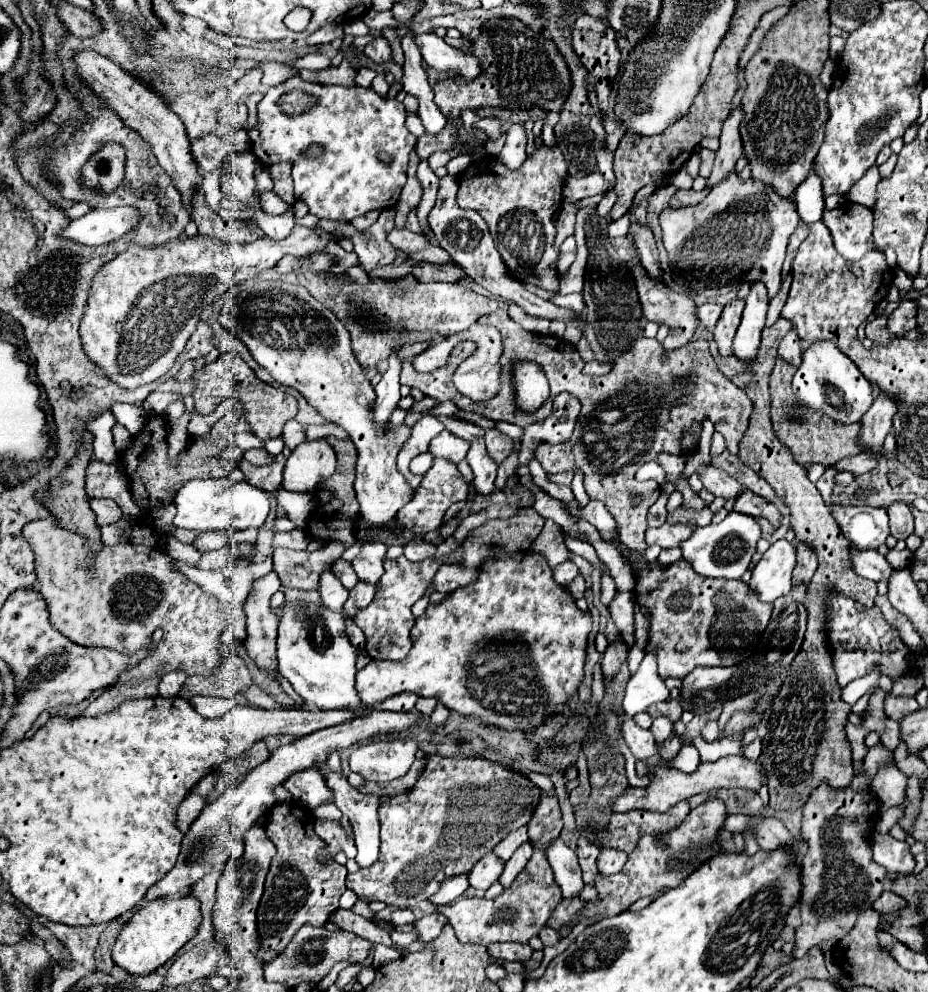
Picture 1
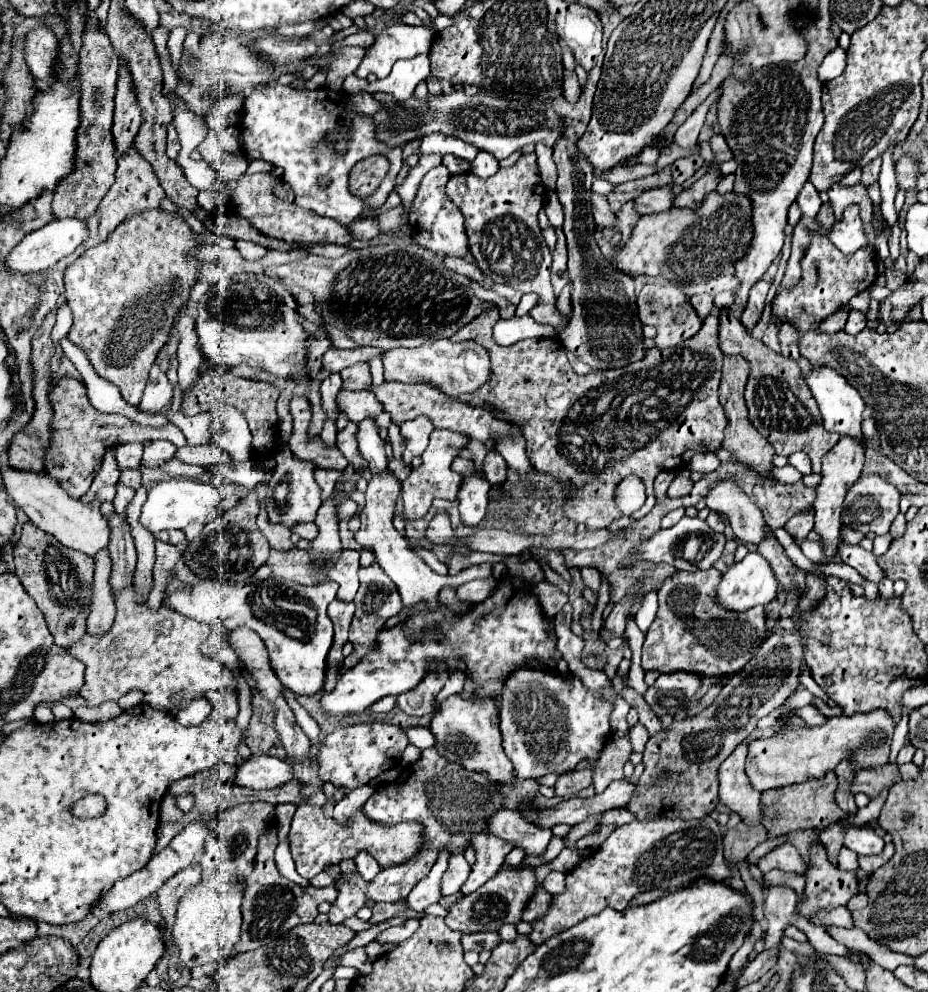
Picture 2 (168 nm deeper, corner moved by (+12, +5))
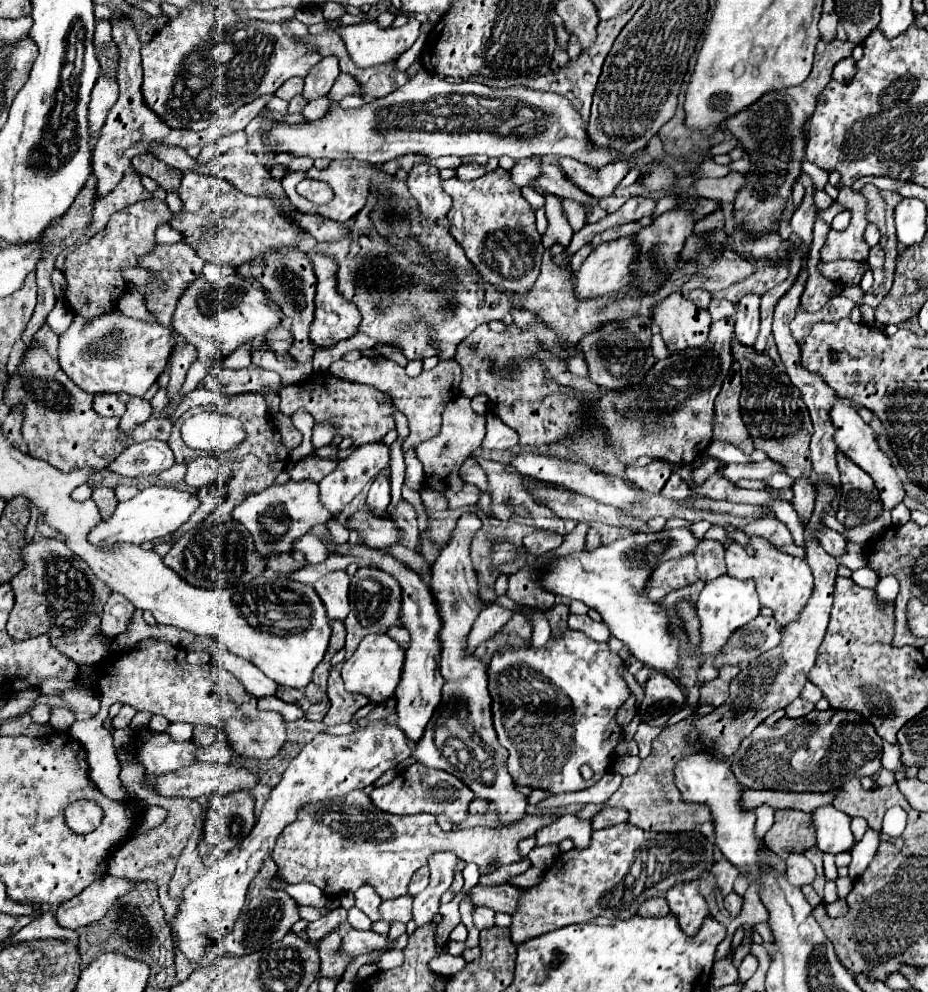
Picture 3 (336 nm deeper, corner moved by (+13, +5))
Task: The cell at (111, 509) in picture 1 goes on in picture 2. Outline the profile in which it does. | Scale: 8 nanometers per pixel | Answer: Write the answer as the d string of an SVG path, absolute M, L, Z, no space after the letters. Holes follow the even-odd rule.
M110 447L110 449L106 449L104 461L102 461L102 471L94 477L94 481L92 481L88 492L80 498L83 503L90 503L96 497L96 492L100 487L104 487L104 485L116 485L118 483L120 471L118 471L118 467L114 463L116 463L114 461L114 447Z

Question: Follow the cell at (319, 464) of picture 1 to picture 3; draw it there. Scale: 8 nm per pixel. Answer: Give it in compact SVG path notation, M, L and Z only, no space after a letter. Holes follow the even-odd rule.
M303 479L303 481L287 481L283 485L271 485L265 491L257 493L257 495L249 495L239 509L233 511L233 519L241 521L249 533L255 539L257 551L267 557L271 553L283 553L283 551L291 551L291 543L305 535L315 523L325 523L329 521L333 515L321 505L319 497L317 497L317 483ZM263 531L269 535L269 539L263 539Z

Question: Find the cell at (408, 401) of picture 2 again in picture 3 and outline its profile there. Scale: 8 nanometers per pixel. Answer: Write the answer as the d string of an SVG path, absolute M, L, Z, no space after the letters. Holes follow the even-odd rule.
M313 373L301 383L287 385L279 393L281 413L293 415L297 409L309 409L315 421L331 421L337 425L337 433L343 437L353 437L355 445L365 445L381 441L389 429L395 427L395 401L387 393L381 393L373 385L361 385L333 377L331 373Z

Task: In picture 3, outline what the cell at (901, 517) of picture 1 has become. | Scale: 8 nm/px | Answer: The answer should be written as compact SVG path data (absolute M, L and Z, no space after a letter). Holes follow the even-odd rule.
M837 453L837 465L841 469L841 503L835 517L847 529L877 519L883 513L883 503L869 473L859 469L843 453Z

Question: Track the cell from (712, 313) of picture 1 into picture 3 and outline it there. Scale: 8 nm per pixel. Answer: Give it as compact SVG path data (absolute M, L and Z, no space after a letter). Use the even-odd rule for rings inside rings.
M693 289L693 291L689 293L689 299L691 299L697 307L707 309L707 307L709 307L709 301L711 301L711 293L705 291L705 289Z

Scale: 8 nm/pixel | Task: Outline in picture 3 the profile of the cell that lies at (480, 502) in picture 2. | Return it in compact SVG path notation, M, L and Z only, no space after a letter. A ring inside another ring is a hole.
M463 513L457 519L449 545L433 563L431 591L443 619L441 675L445 685L443 699L435 709L433 719L427 723L423 737L413 749L413 759L427 767L453 773L457 779L465 781L465 785L469 785L477 797L485 797L487 801L495 803L495 811L501 813L501 823L513 823L527 811L527 795L519 793L513 779L509 777L507 749L501 747L493 729L491 697L487 691L487 667L465 651L465 637L483 609L483 601L477 593L477 575L469 557L473 535L479 529L481 519L475 513Z

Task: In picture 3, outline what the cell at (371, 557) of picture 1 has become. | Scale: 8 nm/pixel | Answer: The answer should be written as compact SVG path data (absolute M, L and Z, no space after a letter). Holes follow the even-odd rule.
M331 571L313 585L325 603L327 617L345 621L349 615L349 581L351 577L345 571Z

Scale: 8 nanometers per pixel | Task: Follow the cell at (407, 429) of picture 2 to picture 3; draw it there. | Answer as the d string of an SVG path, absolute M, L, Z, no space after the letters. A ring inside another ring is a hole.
M361 357L355 363L349 363L345 359L339 359L329 367L329 373L347 381L355 383L367 383L377 389L383 389L383 393L389 393L395 399L395 407L407 417L409 423L409 435L403 441L403 451L409 451L417 447L419 443L435 437L441 427L441 413L445 405L459 395L459 383L461 383L461 365L455 359L443 359L437 363L437 367L423 371L417 377L409 377L405 373L405 368L397 365L395 361L387 357ZM457 381L457 387L453 383Z

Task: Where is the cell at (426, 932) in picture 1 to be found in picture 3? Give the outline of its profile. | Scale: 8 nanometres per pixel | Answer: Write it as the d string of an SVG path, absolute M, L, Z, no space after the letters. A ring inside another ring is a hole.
M351 929L343 937L341 953L357 957L357 955L369 953L373 949L383 949L387 943L389 943L389 935L379 935L375 931L357 931L357 929Z

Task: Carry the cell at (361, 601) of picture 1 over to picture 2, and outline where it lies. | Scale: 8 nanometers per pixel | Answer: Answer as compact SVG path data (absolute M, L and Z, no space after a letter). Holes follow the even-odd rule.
M338 599L332 601L328 605L328 617L333 622L334 639L327 657L326 685L322 687L322 693L318 693L316 697L322 697L322 695L330 693L330 687L328 687L330 677L338 679L338 669L340 669L344 659L342 649L345 643L348 643L348 629L350 629L350 621L354 617L354 603L342 603Z

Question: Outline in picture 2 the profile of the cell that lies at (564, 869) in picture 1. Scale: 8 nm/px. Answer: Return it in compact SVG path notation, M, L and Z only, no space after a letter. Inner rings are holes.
M500 809L490 817L488 831L502 837L504 841L514 841L518 847L526 851L526 855L540 855L544 853L546 845L552 839L550 829L538 829L522 819L518 811Z

